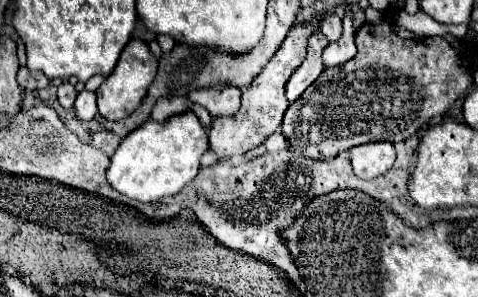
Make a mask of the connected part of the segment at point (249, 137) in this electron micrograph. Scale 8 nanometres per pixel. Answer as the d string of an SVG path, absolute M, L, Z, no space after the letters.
M313 17L309 23L293 27L291 33L287 33L285 41L273 55L273 59L265 65L265 69L259 73L259 77L243 91L241 95L241 109L233 117L219 117L213 119L211 129L209 129L209 149L219 157L219 159L229 159L235 155L243 155L255 147L259 147L271 133L275 133L281 125L283 113L289 105L285 97L285 83L291 77L291 73L301 65L307 53L307 39L309 35L319 29L321 17Z

